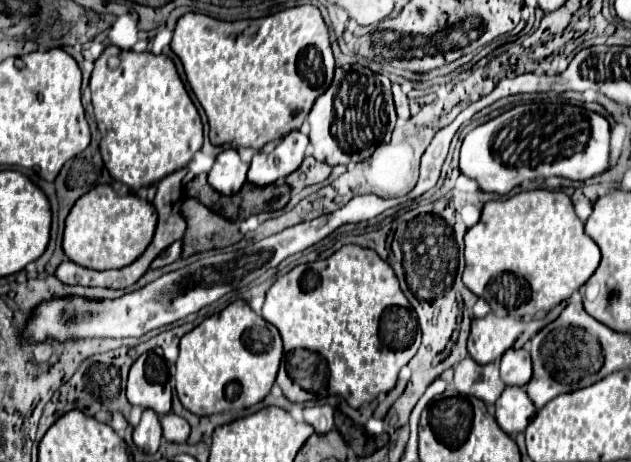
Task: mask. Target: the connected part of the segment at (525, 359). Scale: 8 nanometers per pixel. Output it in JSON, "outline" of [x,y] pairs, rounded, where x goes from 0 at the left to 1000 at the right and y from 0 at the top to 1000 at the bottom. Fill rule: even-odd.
{"outline":[[[830,753],[805,758],[792,779],[792,818],[802,835],[830,835],[843,818],[840,762]]]}

